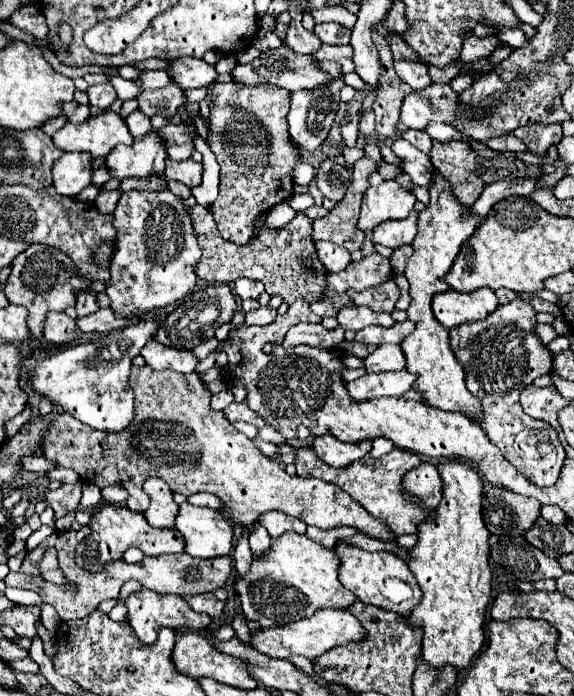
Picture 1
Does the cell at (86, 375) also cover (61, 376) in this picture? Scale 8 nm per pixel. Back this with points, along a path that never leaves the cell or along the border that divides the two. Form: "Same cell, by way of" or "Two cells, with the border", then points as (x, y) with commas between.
Same cell, by way of (61, 379)

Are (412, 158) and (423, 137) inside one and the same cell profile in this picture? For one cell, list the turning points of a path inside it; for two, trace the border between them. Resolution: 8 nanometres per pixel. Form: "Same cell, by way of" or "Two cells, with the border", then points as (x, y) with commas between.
Two cells, with the border (401, 135), (405, 140), (408, 140), (413, 146), (415, 146), (417, 150), (420, 150), (422, 153), (428, 154)

